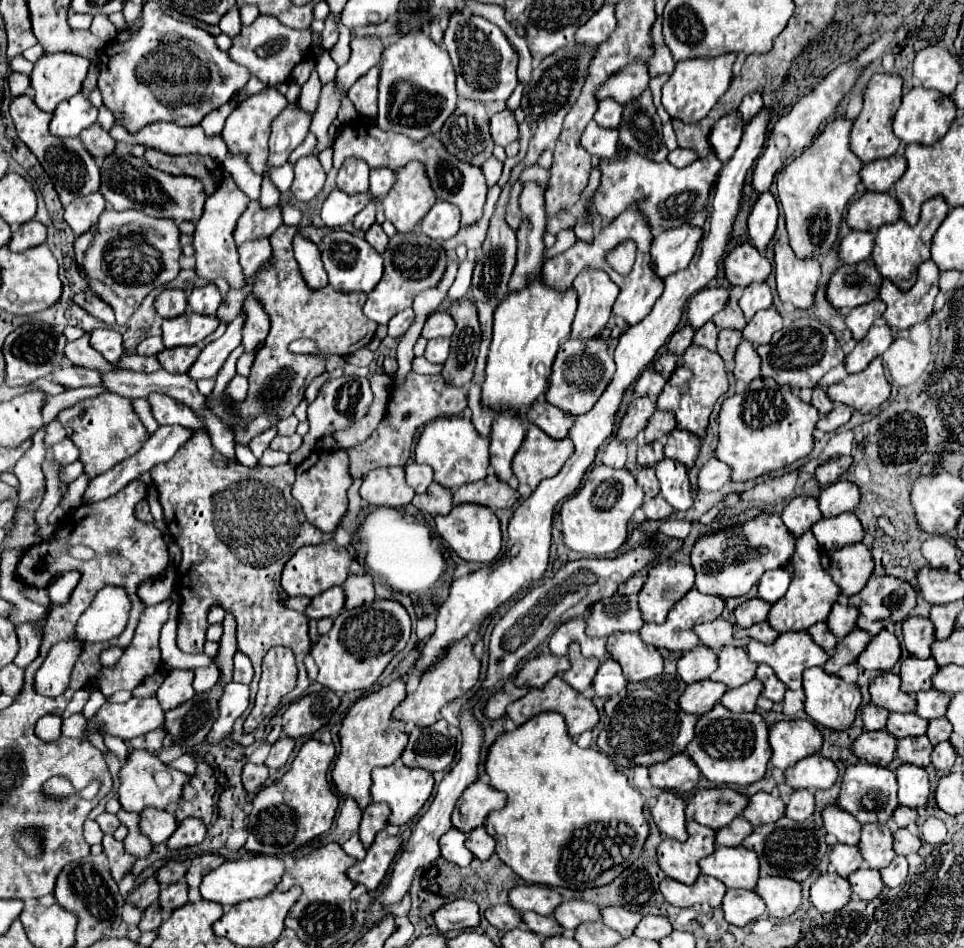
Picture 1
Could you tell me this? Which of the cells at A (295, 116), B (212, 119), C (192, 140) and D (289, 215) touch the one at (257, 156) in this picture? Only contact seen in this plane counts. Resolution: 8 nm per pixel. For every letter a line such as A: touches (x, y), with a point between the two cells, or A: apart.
A: touches (269, 135)
B: touches (226, 119)
C: touches (224, 142)
D: apart

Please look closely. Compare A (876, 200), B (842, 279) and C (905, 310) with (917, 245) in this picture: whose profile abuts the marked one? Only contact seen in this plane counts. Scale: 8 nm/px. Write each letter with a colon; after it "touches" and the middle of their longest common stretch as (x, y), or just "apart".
A: touches (888, 223)
B: touches (877, 268)
C: touches (914, 281)

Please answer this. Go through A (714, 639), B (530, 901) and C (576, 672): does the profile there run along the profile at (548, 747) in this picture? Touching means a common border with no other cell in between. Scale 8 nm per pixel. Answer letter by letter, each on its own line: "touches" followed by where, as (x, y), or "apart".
A: apart
B: touches (541, 884)
C: apart

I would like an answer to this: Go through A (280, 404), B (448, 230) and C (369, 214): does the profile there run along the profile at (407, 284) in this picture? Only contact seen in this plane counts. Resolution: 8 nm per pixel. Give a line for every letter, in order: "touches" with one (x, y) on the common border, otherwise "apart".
A: touches (365, 314)
B: touches (429, 236)
C: apart

